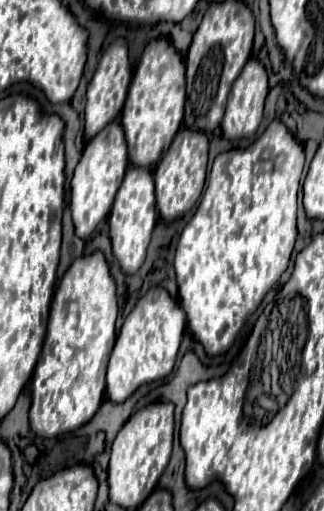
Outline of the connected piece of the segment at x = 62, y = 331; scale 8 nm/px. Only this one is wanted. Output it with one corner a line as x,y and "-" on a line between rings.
102,253
80,257
54,293
48,333
32,377
30,427
40,437
56,437
86,425
104,401
106,365
116,341
116,283

